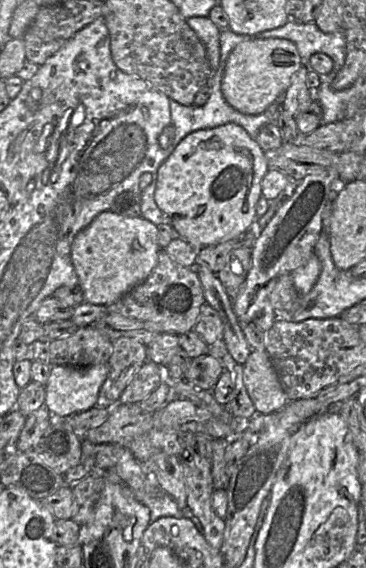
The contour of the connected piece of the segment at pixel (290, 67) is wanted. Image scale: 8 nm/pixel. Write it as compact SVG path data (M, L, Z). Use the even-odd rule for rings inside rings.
M253 39L239 43L230 53L221 82L222 94L229 105L243 114L261 114L267 107L284 95L294 74L302 67L296 45L286 39Z

